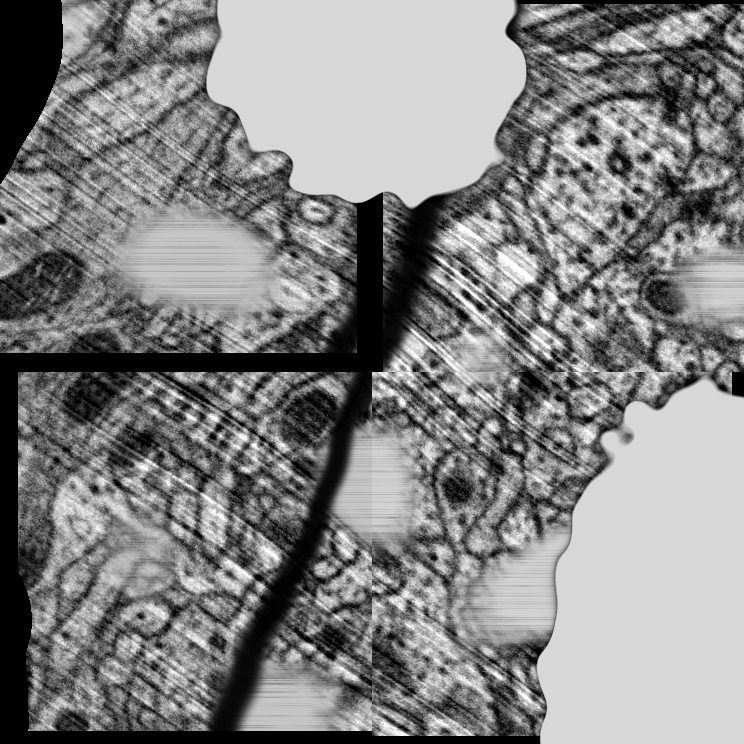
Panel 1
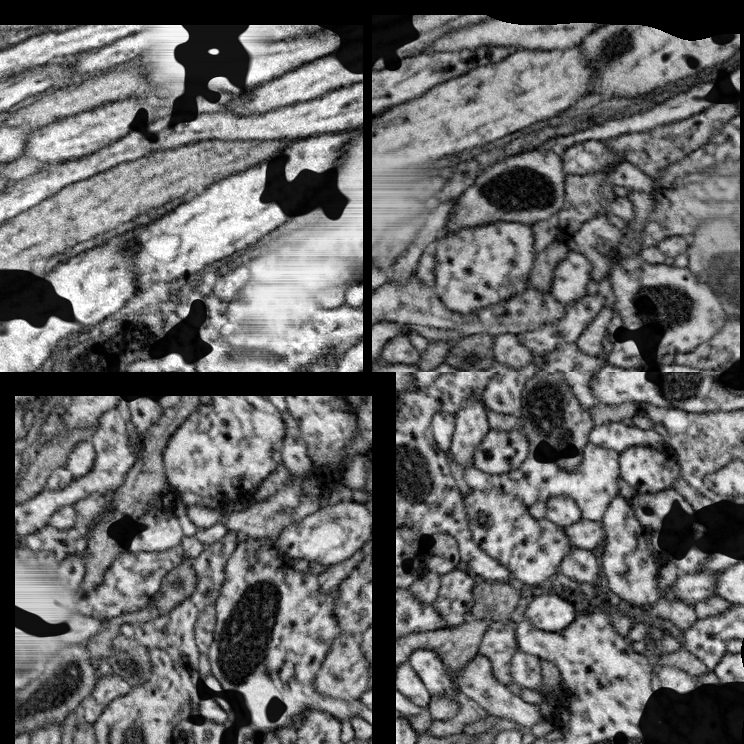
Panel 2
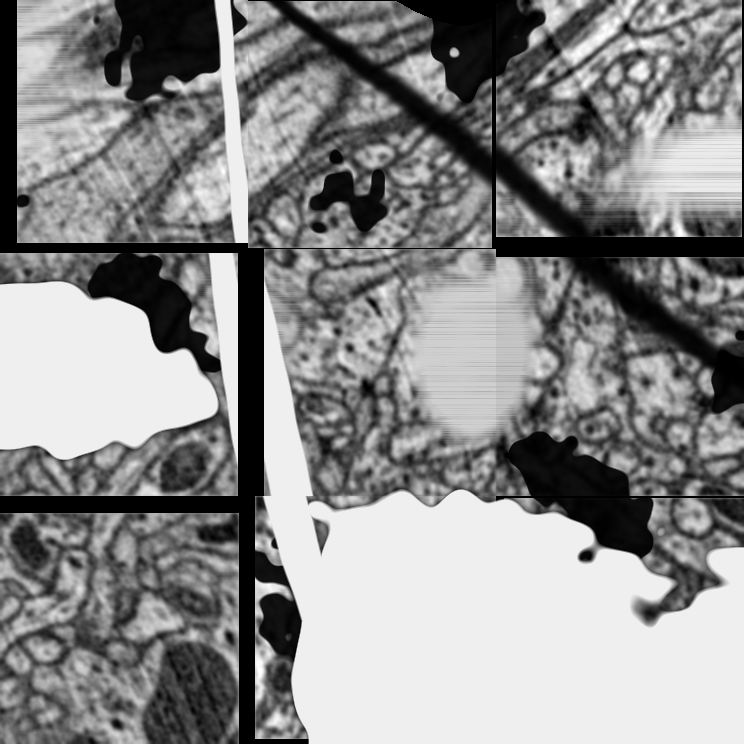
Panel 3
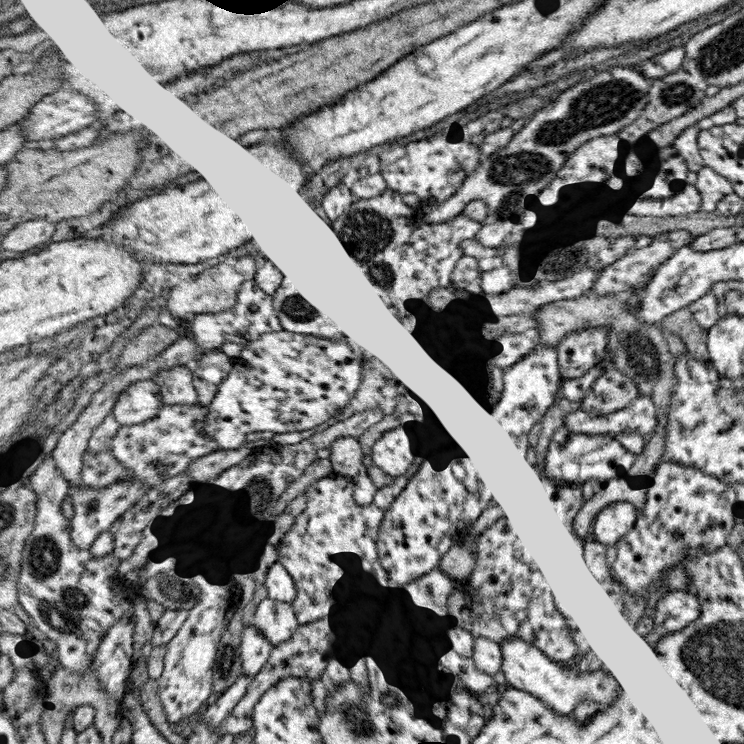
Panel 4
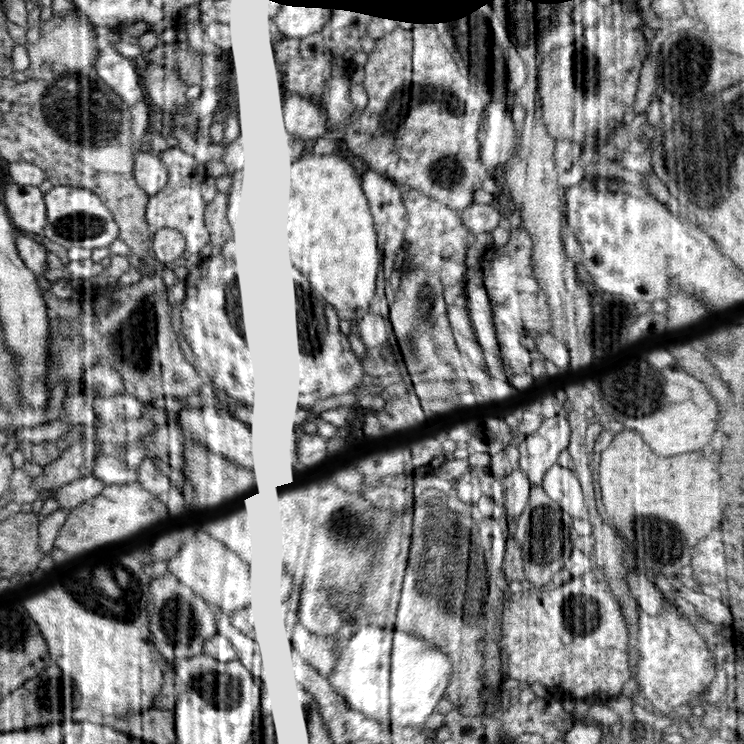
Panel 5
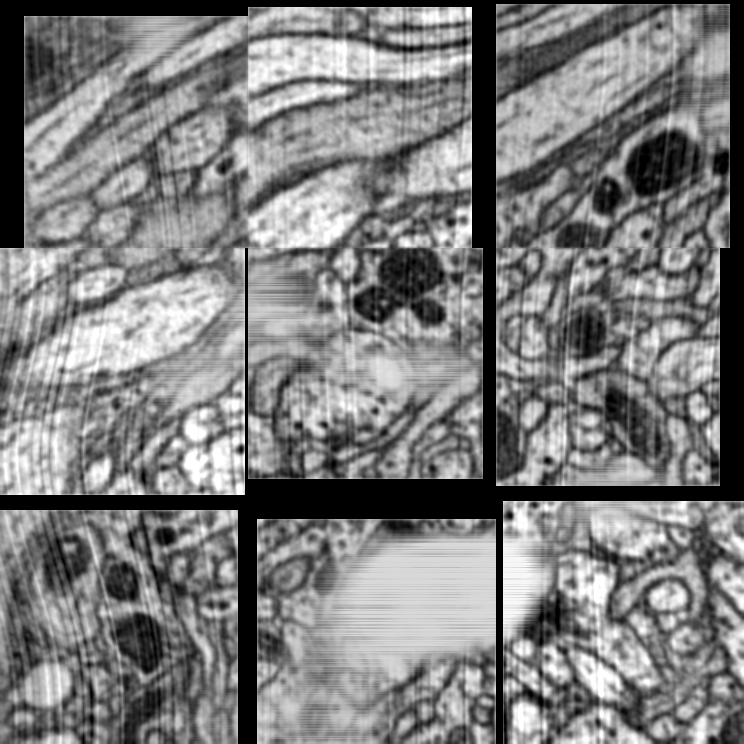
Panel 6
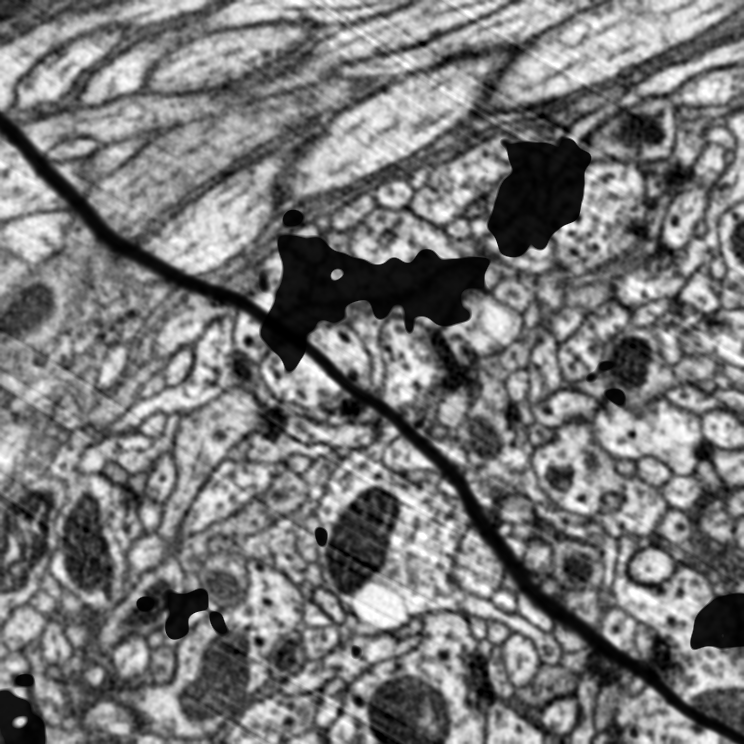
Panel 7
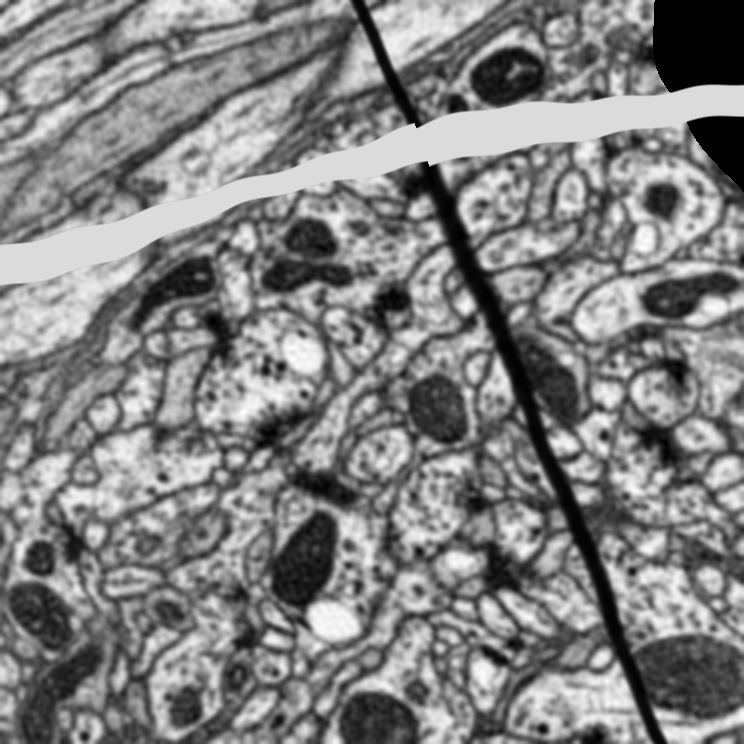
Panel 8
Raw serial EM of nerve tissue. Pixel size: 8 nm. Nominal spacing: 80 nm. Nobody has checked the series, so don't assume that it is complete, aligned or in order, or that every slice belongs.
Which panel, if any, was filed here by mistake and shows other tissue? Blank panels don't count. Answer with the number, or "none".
5

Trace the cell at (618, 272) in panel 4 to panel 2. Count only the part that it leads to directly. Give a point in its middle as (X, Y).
(569, 362)

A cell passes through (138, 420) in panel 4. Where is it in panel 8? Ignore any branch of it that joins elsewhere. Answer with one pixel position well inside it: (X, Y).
(105, 414)

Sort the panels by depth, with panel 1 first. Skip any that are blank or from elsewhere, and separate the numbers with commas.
1, 3, 7, 2, 8, 6, 4

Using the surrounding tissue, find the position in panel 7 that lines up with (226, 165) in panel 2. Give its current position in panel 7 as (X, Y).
(341, 99)

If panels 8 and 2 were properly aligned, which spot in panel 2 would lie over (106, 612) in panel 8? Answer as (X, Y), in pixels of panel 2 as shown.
(72, 654)

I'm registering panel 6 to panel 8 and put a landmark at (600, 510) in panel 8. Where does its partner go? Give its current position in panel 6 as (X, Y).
(708, 558)

